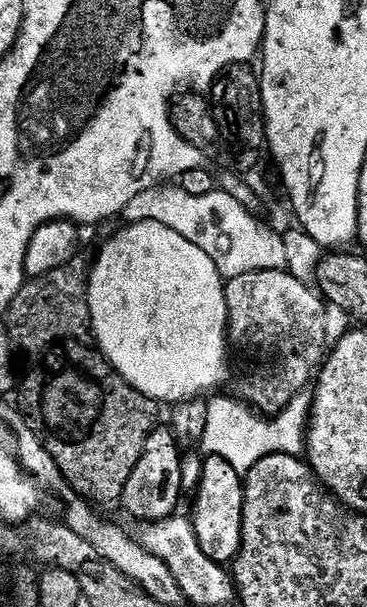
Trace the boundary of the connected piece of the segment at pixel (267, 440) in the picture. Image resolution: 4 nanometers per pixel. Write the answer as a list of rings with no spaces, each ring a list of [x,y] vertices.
[[[309,394],[297,395],[287,407],[282,408],[279,415],[271,419],[255,413],[245,402],[237,402],[233,403],[230,399],[214,399],[205,404],[208,421],[200,447],[202,451],[206,450],[207,456],[220,457],[228,461],[232,469],[245,473],[252,469],[252,465],[256,465],[256,461],[269,455],[303,454],[312,402]]]

